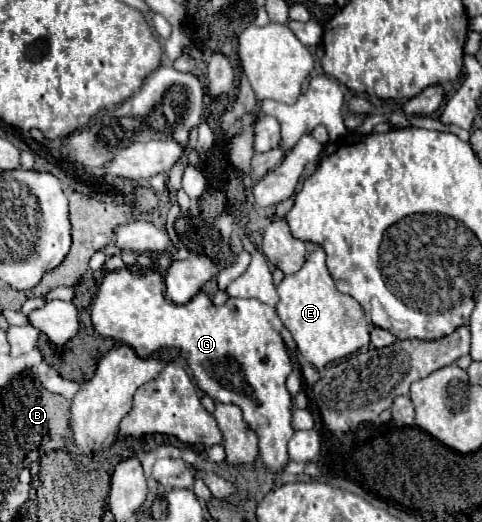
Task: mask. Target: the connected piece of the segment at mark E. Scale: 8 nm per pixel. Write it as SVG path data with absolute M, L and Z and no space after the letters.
M316 248L306 256L300 272L282 280L278 286L278 296L280 300L276 304L276 314L290 330L300 354L312 366L324 368L328 362L354 354L356 350L370 344L370 324L366 322L366 312L352 296L338 292L326 268L326 252L322 248Z

